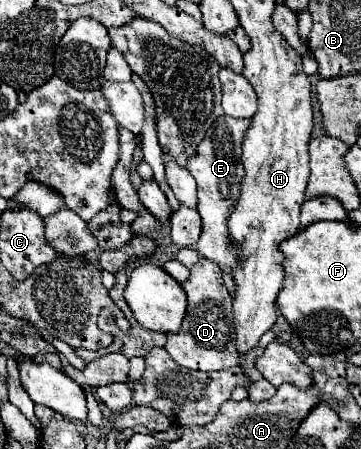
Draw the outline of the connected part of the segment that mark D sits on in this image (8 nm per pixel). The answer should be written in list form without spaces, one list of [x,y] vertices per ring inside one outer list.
[[[199,259],[191,267],[191,275],[181,283],[187,293],[187,315],[183,319],[179,333],[167,333],[167,353],[175,363],[187,369],[197,371],[219,371],[239,365],[239,355],[235,349],[235,327],[233,327],[233,311],[231,311],[231,295],[223,283],[221,269],[207,261]]]

